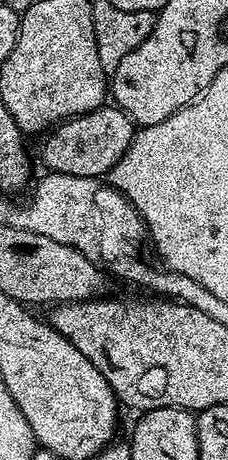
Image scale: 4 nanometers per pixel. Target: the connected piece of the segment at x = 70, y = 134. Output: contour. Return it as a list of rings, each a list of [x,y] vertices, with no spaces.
[[[103,106],[73,116],[71,120],[64,120],[55,124],[41,137],[42,160],[51,172],[68,174],[71,178],[90,182],[93,176],[105,177],[124,158],[128,146],[134,140],[136,125],[127,112],[117,106]]]

